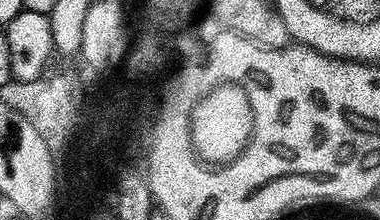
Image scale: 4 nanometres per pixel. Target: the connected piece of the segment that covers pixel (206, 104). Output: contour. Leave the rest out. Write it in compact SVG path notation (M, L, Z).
M220 82L209 89L210 91L206 95L204 93L191 108L188 115L188 132L193 149L202 162L208 165L228 165L235 161L251 142L254 119L250 98L236 83Z

